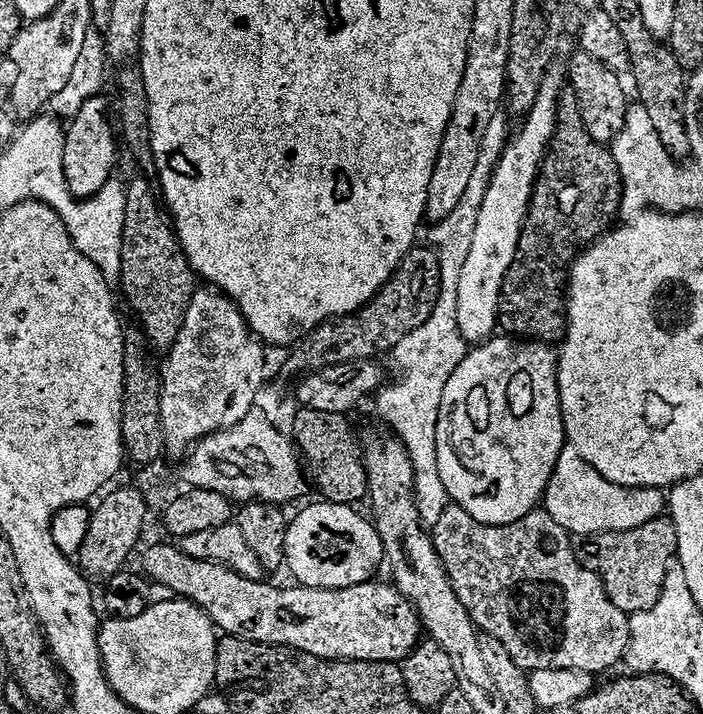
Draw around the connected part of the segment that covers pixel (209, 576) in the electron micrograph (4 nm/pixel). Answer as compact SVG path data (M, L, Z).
M175 543L172 544L152 544L144 552L144 568L142 572L149 581L161 584L164 588L169 588L169 593L175 594L177 597L190 600L193 604L199 605L204 609L212 619L212 623L225 636L237 636L240 640L253 640L259 644L278 644L285 648L297 648L299 652L309 652L315 656L320 656L323 660L390 660L393 662L403 661L404 657L416 647L421 639L420 628L422 629L422 621L412 603L407 596L400 593L400 589L388 584L375 584L375 579L369 578L363 580L360 584L354 586L346 586L345 588L306 588L303 586L295 586L296 588L279 588L276 584L267 584L264 578L253 578L250 576L240 576L232 568L228 568L225 564L219 564L217 560L199 560L198 558L190 558L190 554L186 554Z

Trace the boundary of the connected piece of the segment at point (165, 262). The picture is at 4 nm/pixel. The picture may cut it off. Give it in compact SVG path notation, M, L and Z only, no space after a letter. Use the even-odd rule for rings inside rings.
M128 180L126 189L118 288L124 291L129 306L136 311L144 327L143 339L153 349L167 350L178 338L184 311L190 306L192 293L198 287L198 277L188 265L186 254L180 248L180 239L153 185L151 188L144 180Z

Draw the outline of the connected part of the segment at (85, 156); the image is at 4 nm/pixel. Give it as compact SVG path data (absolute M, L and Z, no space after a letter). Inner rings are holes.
M88 94L79 102L80 105L76 108L76 113L72 116L72 121L67 122L64 131L65 150L62 156L62 165L64 167L64 177L68 187L77 197L92 196L99 190L104 183L113 179L114 172L112 167L116 164L116 140L118 144L118 128L114 123L114 116L108 113L108 100L104 96L94 96Z

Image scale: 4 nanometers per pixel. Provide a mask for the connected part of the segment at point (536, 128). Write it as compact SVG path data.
M549 73L539 86L534 105L521 121L520 131L501 152L490 178L485 183L470 253L462 266L456 287L456 321L460 336L470 344L481 343L493 335L500 318L501 286L506 270L516 256L520 234L527 219L528 207L539 175L540 165L549 149L550 138L558 120L560 78Z

